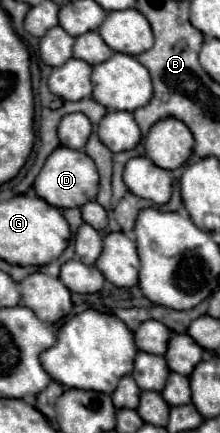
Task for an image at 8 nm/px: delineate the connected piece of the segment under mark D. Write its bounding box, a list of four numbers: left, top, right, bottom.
[33,145,99,209]

